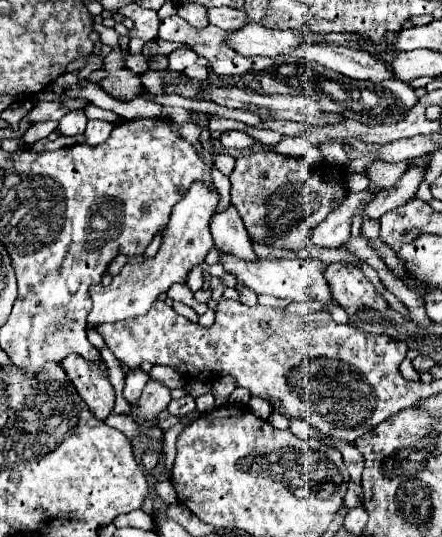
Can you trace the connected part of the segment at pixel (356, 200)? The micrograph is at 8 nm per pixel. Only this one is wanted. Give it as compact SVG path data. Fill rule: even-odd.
M350 192L346 200L332 214L328 214L328 218L320 226L312 230L310 234L312 244L318 244L322 248L336 248L344 244L350 238L352 214L368 200L370 192Z

